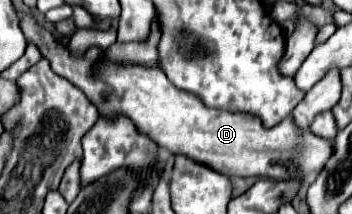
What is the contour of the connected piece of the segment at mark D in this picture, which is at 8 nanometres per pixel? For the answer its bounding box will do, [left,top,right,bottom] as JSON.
[20,16,334,182]

